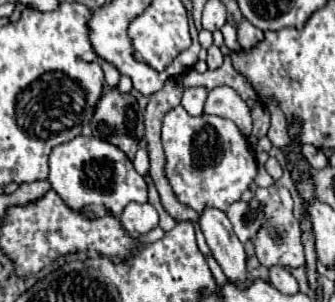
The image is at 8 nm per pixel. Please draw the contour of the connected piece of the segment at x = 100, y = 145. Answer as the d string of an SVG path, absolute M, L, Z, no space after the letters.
M77 136L69 142L63 142L61 146L55 146L49 154L47 182L67 202L67 206L71 206L73 210L87 210L91 214L89 218L103 216L105 212L119 216L129 202L139 202L139 204L147 202L147 182L141 174L135 172L133 162L125 156L125 152L121 148L117 148L109 142L101 142L101 138L97 138L97 136Z

